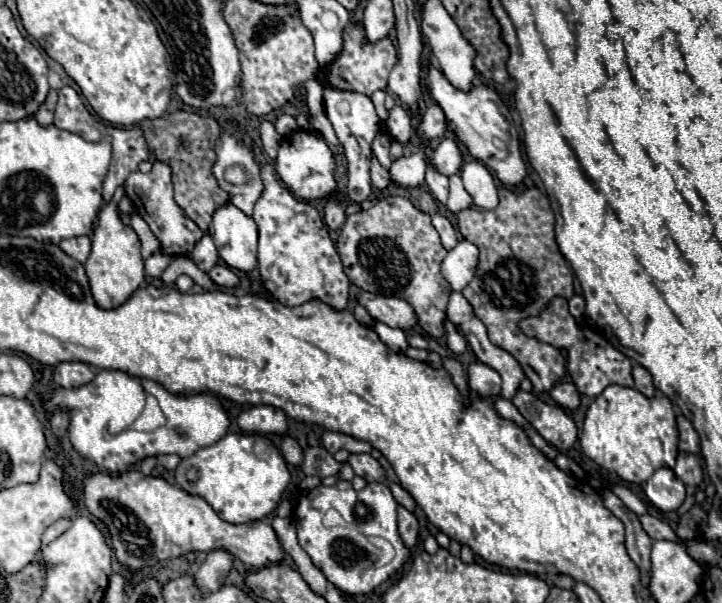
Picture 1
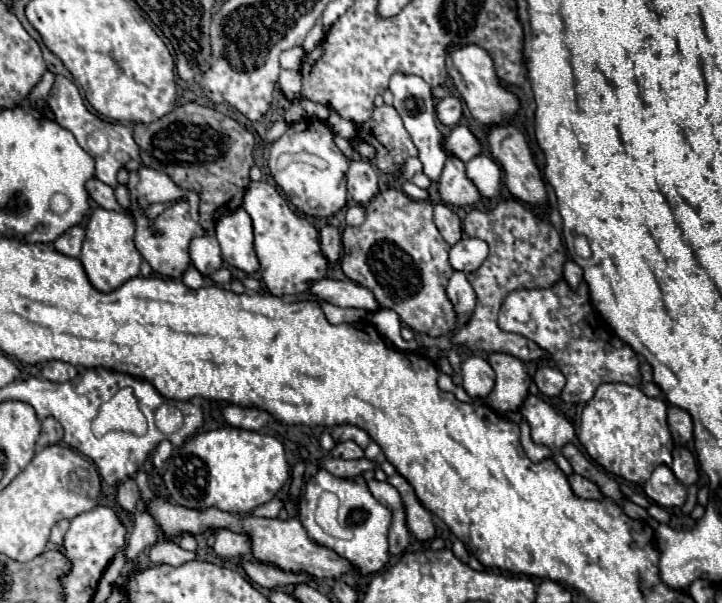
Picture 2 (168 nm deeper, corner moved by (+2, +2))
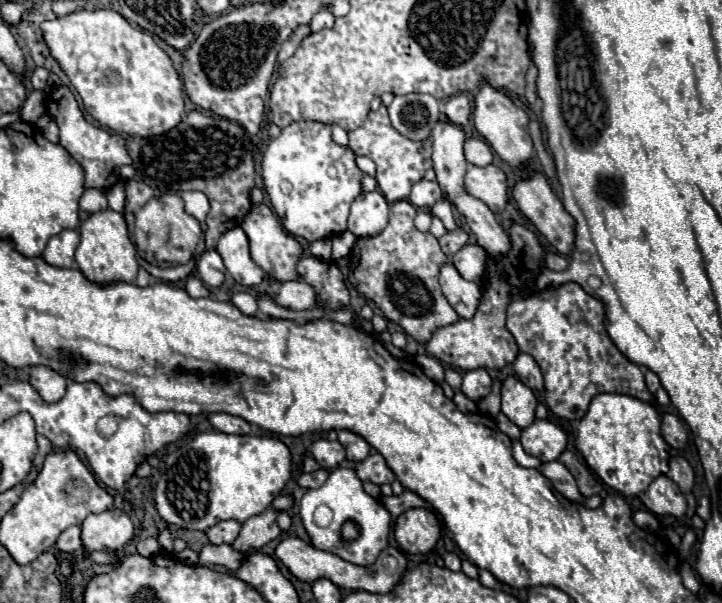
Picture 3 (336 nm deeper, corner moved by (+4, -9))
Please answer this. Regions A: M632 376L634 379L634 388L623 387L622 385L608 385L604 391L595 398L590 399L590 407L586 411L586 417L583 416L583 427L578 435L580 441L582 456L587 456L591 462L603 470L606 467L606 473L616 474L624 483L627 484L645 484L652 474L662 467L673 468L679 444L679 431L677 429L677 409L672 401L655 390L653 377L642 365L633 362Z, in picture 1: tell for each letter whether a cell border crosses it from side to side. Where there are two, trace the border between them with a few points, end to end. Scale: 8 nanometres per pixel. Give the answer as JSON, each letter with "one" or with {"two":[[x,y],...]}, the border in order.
{"A":{"two":[[634,388],[648,397],[657,392]]}}

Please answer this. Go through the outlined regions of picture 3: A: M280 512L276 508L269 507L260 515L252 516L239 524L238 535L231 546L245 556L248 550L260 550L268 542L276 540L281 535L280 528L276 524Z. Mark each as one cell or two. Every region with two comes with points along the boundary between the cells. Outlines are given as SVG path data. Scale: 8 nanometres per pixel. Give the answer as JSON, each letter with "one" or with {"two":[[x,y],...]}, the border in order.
{"A":"one"}

